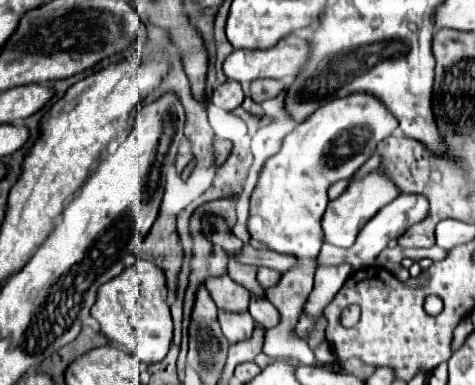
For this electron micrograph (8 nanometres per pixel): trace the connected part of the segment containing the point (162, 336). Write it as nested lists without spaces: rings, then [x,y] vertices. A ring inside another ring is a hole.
[[[137,260],[111,282],[99,288],[99,298],[91,308],[91,316],[99,322],[108,343],[129,350],[139,362],[161,362],[171,346],[173,322],[167,306],[167,286],[163,270],[147,260]]]

